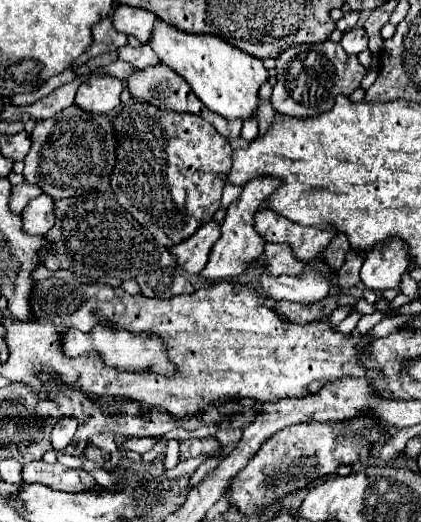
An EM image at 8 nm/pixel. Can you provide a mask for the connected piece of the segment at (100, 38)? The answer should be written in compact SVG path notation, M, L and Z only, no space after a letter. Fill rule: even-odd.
M103 19L99 21L93 29L91 29L91 35L93 35L93 43L89 45L89 49L81 55L81 59L77 61L77 65L83 65L87 63L89 59L101 55L101 53L107 53L107 51L117 51L119 47L127 45L127 35L115 31L111 27L111 19Z

